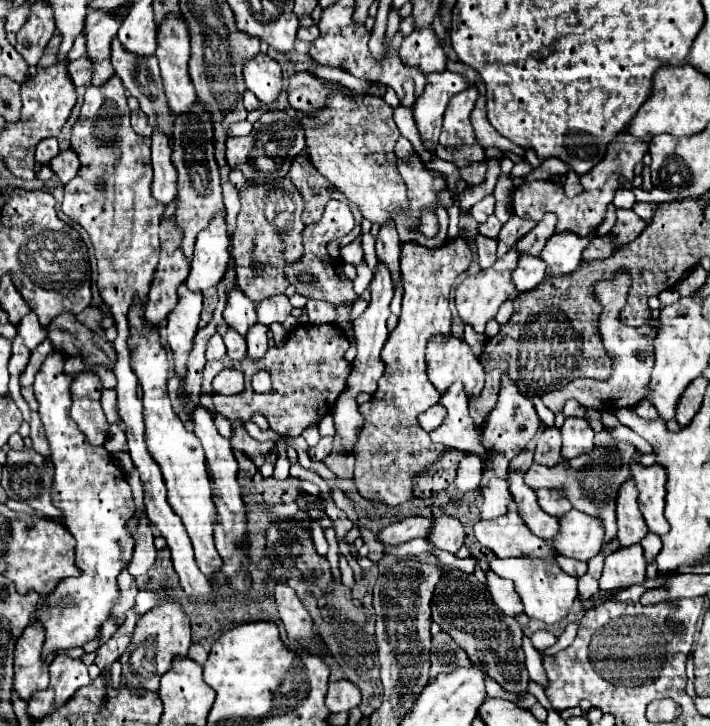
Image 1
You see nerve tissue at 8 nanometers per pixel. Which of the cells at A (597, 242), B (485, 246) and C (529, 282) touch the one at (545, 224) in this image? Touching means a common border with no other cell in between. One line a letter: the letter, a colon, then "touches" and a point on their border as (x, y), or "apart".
A: apart
B: apart
C: touches (529, 254)

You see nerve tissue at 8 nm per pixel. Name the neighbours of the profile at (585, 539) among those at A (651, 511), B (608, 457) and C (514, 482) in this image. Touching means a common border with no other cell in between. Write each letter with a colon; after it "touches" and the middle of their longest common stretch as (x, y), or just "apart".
A: apart
B: touches (593, 515)
C: touches (559, 531)

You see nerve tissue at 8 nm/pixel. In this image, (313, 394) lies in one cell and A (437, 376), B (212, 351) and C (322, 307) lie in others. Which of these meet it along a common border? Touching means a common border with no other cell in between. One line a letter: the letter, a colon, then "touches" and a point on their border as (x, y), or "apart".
A: apart
B: touches (217, 359)
C: touches (322, 323)

